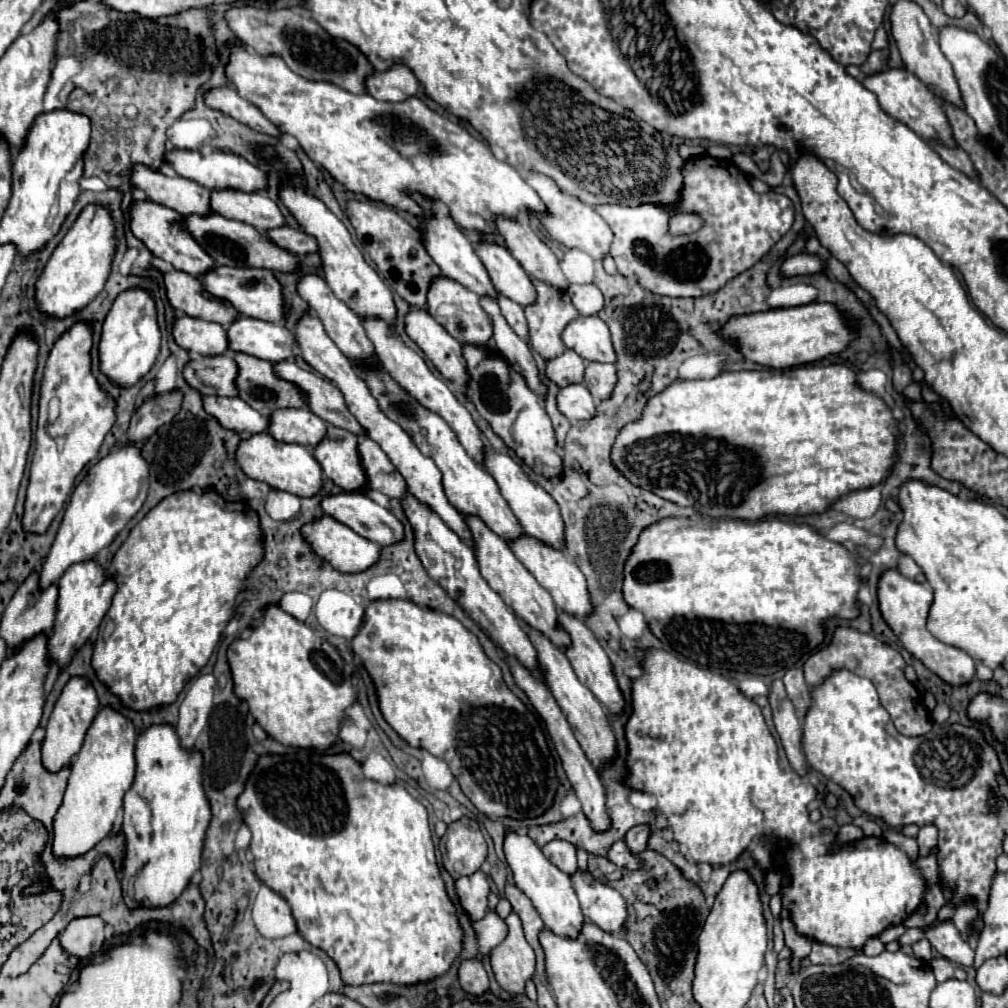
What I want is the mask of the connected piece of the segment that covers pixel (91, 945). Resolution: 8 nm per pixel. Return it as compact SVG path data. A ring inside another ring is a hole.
M100 916L76 918L66 930L58 936L62 942L62 950L74 958L88 958L94 952L100 952L104 944L104 922Z

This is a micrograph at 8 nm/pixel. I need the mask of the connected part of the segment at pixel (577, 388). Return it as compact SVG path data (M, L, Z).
M584 384L560 388L556 396L556 406L566 418L572 418L572 420L588 420L596 414L592 394Z

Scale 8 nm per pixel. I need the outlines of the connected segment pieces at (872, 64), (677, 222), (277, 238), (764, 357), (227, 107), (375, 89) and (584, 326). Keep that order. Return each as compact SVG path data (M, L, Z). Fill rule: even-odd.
M872 52L870 56L868 56L868 60L860 66L860 70L862 70L862 74L874 74L874 72L880 72L882 70L882 62L880 62L880 54L882 52Z
M676 212L670 220L670 232L672 234L690 234L690 232L696 232L700 226L702 226L702 218L696 214Z
M280 226L280 228L266 230L266 236L276 246L282 246L282 250L290 250L292 254L308 254L308 252L316 252L318 250L318 246L316 246L312 236L304 234L302 230L294 230L290 226Z
M812 302L794 308L776 308L732 316L726 324L718 328L718 336L732 340L746 360L756 362L760 366L784 370L820 360L828 354L842 352L848 346L852 332L848 330L844 318L832 304Z
M228 84L206 90L204 102L206 102L206 106L224 112L226 116L250 126L256 132L262 132L262 134L268 134L274 138L278 138L278 134L280 134L280 130L254 104L240 98L238 92Z
M394 64L384 72L372 72L366 82L366 92L378 100L402 102L416 94L418 80L412 70L404 64Z
M578 316L562 332L566 348L588 362L614 362L616 354L610 342L608 326L598 316Z

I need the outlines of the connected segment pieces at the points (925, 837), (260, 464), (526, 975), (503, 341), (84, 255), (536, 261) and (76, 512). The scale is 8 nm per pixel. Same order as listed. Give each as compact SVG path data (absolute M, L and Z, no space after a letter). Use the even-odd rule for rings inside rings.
M934 824L922 826L916 840L918 840L918 846L920 846L920 856L926 856L930 852L930 848L934 848L936 842L938 842L938 828Z
M266 432L244 438L236 450L236 462L248 478L266 482L276 490L284 490L296 496L314 496L322 488L322 468L314 460L312 450L300 444L278 442Z
M510 912L504 922L508 924L508 936L490 952L490 964L496 982L508 994L522 994L526 980L530 980L534 974L536 958L522 934L522 922L518 914Z
M484 294L480 296L480 306L482 310L490 316L490 324L492 324L492 338L494 338L494 346L496 350L508 360L508 364L520 372L528 386L538 394L538 396L544 396L546 394L546 388L540 384L538 380L538 370L536 370L536 364L532 360L532 354L530 354L530 348L528 348L528 342L518 338L514 334L514 330L510 330L506 318L502 316L500 312L500 306L498 302Z
M86 206L64 240L50 256L44 272L36 282L36 308L48 318L68 318L84 310L104 288L110 274L110 262L114 256L116 238L114 224L106 208Z
M498 216L496 230L506 240L506 248L510 250L510 254L524 266L528 274L554 288L568 288L568 280L558 266L558 258L530 226L518 224L512 218Z
M124 444L120 450L110 452L98 464L94 464L86 478L76 486L70 504L64 512L58 534L52 542L48 556L40 568L40 590L56 584L58 578L76 562L94 560L112 540L114 536L126 528L126 524L136 516L140 506L146 500L148 492L148 464L140 456L140 448L134 444ZM116 514L118 520L114 524L108 522L108 516Z

